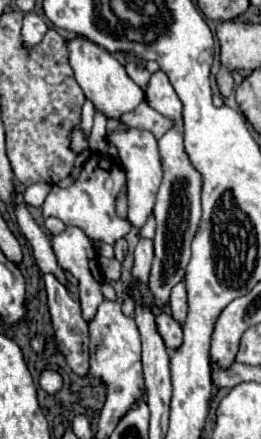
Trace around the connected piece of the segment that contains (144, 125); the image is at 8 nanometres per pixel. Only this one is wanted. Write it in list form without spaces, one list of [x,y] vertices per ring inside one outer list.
[[[143,100],[132,112],[124,114],[121,117],[121,122],[125,126],[135,126],[141,130],[149,130],[155,138],[161,138],[173,126],[173,122],[169,118],[165,118],[165,116],[161,116],[157,111],[154,111],[146,100]]]

